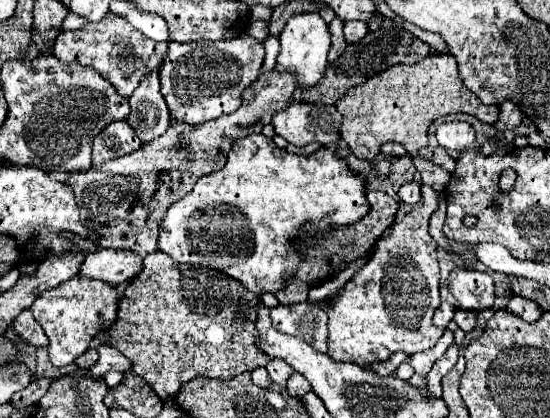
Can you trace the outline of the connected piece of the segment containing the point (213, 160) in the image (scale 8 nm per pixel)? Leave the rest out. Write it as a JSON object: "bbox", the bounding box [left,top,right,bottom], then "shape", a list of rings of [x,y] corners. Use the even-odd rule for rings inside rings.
{"bbox":[66,69,294,257],"shape":[[[272,69],[244,91],[244,105],[238,111],[200,125],[172,123],[154,143],[144,143],[130,155],[106,161],[102,167],[92,165],[90,171],[70,173],[66,183],[74,191],[84,225],[98,231],[98,245],[130,249],[142,257],[158,251],[158,233],[166,209],[182,199],[204,173],[220,171],[232,143],[250,133],[260,133],[272,121],[276,109],[282,111],[294,101],[294,91],[294,75],[278,75]]]}

